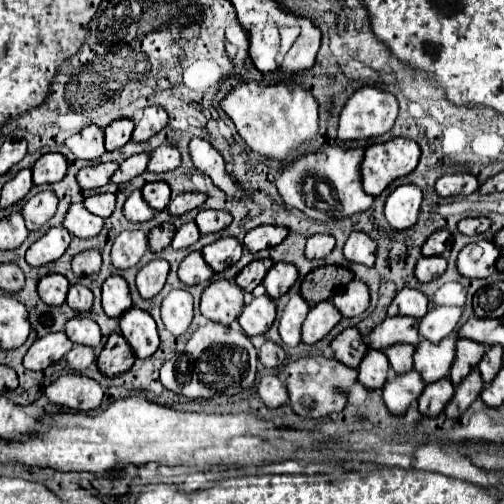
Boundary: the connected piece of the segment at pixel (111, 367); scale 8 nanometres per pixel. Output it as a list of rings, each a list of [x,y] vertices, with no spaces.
[[[112,334],[98,356],[98,368],[106,376],[118,376],[132,368],[136,356],[122,334]]]

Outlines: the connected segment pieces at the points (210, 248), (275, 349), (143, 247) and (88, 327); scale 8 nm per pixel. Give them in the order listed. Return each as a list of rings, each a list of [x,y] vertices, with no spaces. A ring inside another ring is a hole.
[[[228,236],[228,238],[220,238],[212,244],[208,244],[202,254],[204,254],[204,260],[210,264],[210,268],[214,272],[222,272],[226,270],[228,266],[236,264],[242,256],[242,242],[234,236]]]
[[[270,340],[260,348],[258,356],[260,356],[260,362],[262,362],[266,368],[276,368],[276,366],[280,366],[280,364],[286,360],[284,348],[278,346],[278,344],[274,344],[274,342],[270,342]]]
[[[142,230],[120,232],[112,246],[112,264],[120,270],[138,264],[142,254],[148,250],[148,236]]]
[[[76,316],[72,320],[66,322],[66,336],[74,342],[74,344],[86,344],[86,346],[98,346],[102,332],[100,326],[86,316]]]

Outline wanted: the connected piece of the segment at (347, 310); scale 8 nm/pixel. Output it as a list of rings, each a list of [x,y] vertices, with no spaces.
[[[354,278],[346,286],[344,292],[340,292],[340,294],[336,294],[332,298],[332,302],[334,302],[334,306],[338,306],[342,316],[352,318],[352,316],[362,314],[368,308],[368,304],[370,304],[370,290],[368,290],[368,286],[362,280]]]

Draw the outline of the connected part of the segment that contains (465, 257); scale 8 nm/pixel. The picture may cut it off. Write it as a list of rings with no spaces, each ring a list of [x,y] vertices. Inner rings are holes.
[[[480,240],[468,244],[458,256],[458,272],[468,278],[488,278],[494,272],[494,264],[500,256],[500,250],[494,242]]]

